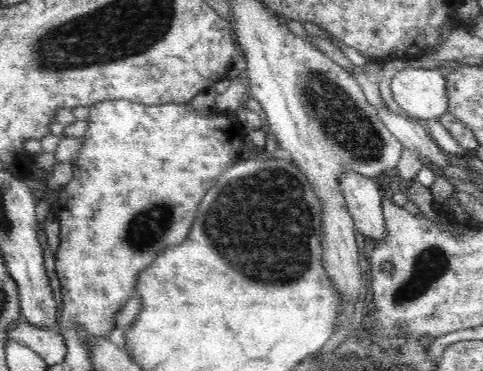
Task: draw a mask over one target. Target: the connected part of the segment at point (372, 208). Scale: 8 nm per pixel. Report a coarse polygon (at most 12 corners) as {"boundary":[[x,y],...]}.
{"boundary":[[352,169],[339,185],[355,228],[370,245],[386,234],[378,181]]}

